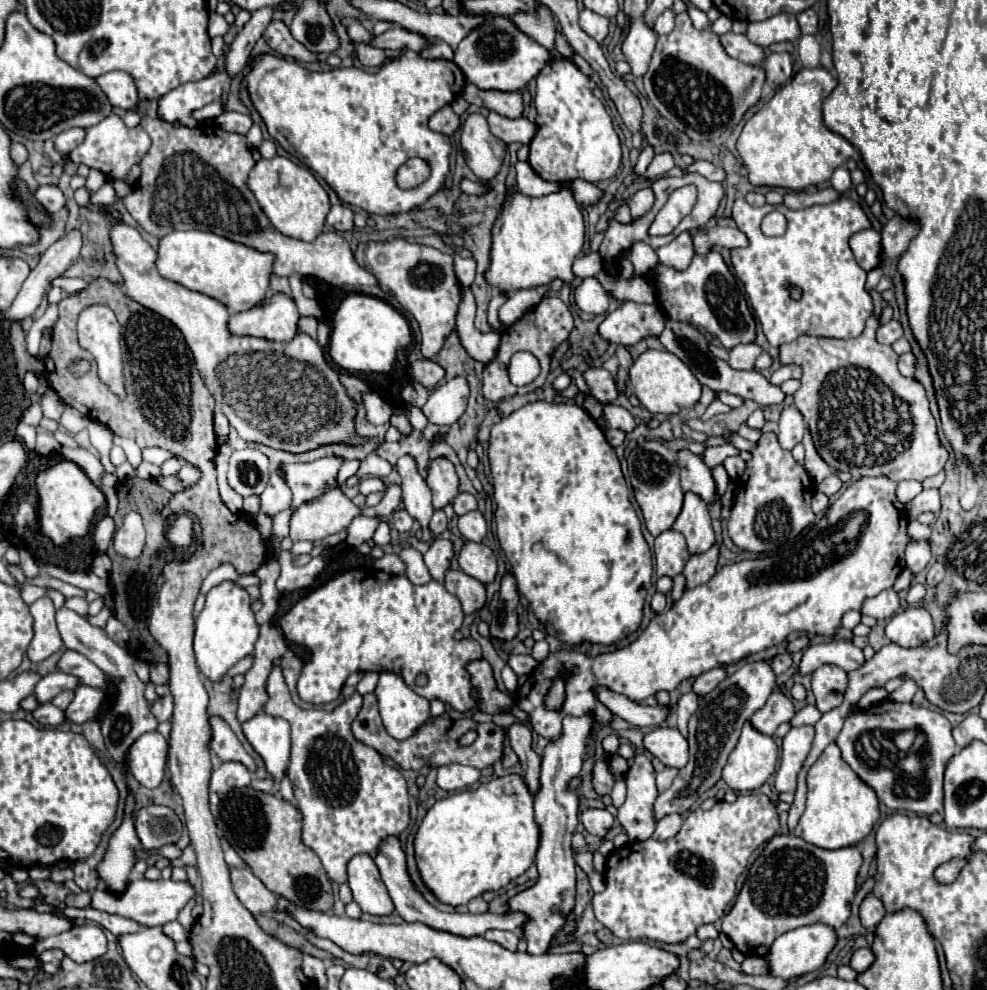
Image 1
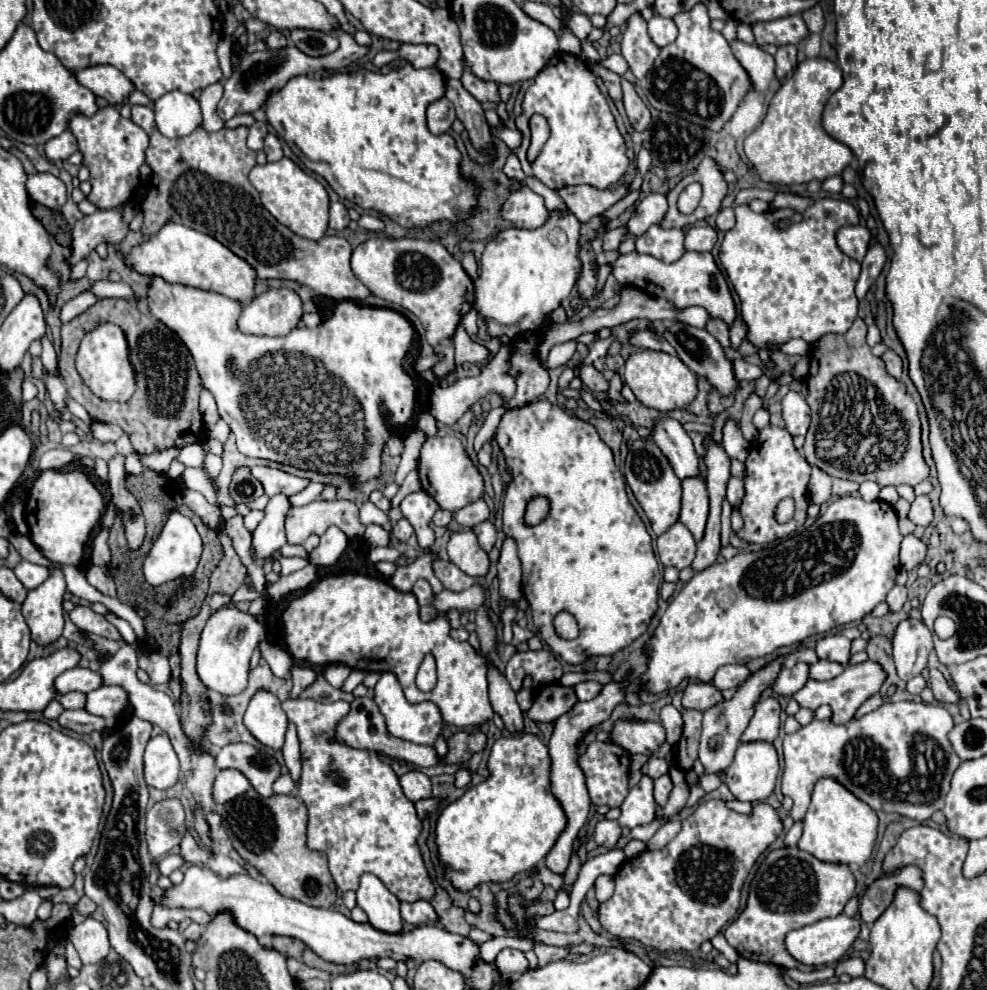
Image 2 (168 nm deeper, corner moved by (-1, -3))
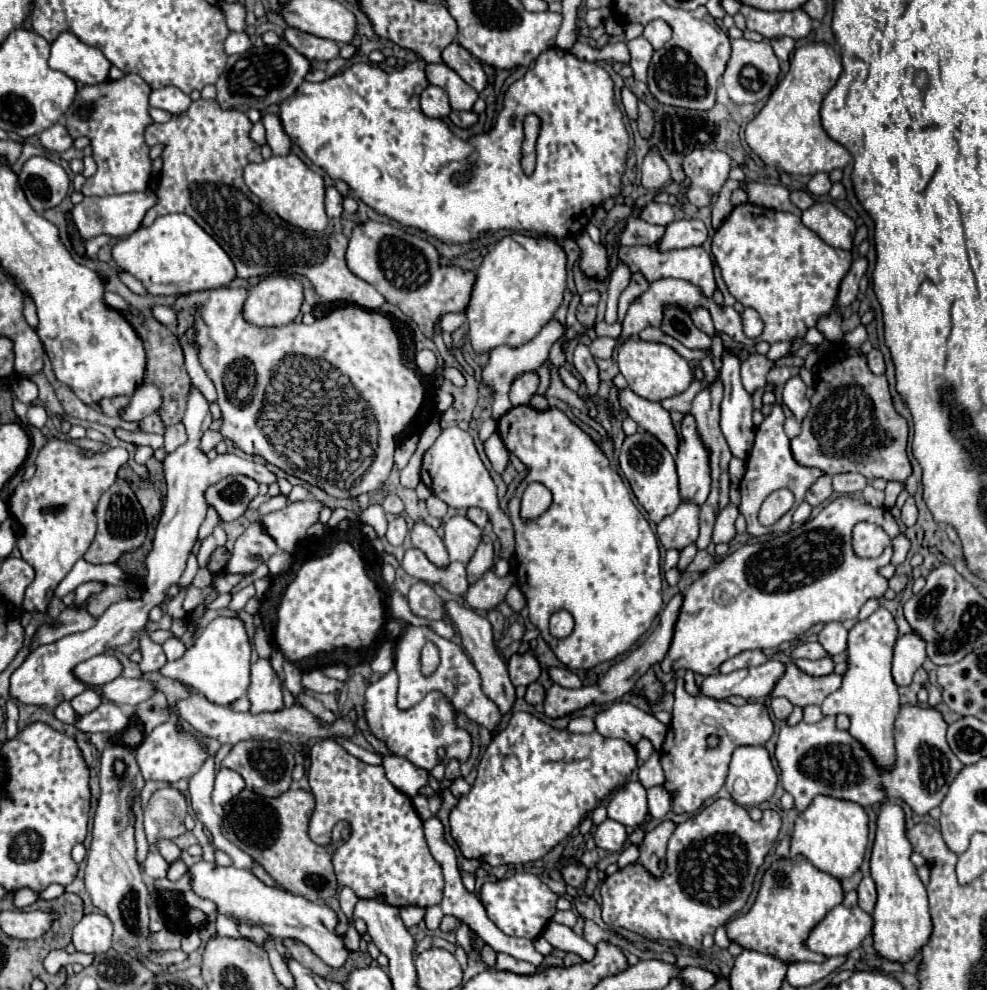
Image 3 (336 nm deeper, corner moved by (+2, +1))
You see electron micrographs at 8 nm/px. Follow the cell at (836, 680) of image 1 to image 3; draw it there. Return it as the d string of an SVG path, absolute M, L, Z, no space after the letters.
M829 656L821 658L821 660L799 658L799 660L795 660L795 664L809 676L827 676L827 674L833 672L833 660Z

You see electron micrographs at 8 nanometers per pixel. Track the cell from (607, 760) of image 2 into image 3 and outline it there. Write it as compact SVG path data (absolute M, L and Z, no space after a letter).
M515 712L507 728L485 750L471 792L451 810L451 834L467 858L485 860L491 866L539 860L563 842L605 796L623 786L635 768L637 752L621 738L605 738L599 732L571 734L551 728L529 712Z

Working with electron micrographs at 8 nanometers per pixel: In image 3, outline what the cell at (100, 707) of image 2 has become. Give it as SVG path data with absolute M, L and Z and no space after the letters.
M119 676L113 682L107 682L101 686L103 698L109 702L115 702L119 706L137 706L143 700L151 698L155 694L155 684L151 680L135 680L135 678L125 678Z

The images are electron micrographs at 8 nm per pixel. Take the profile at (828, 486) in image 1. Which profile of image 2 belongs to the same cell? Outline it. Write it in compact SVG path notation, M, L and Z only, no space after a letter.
M836 478L834 484L832 484L832 494L834 496L846 496L846 494L852 494L858 490L858 484L852 482L852 480L840 480Z

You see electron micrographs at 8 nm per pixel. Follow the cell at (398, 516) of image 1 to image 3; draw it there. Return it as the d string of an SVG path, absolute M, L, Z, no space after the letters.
M401 516L391 518L389 528L387 528L387 534L385 534L385 538L389 540L389 544L391 544L391 546L401 546L405 534L407 534L407 524L405 524L405 520L403 520Z

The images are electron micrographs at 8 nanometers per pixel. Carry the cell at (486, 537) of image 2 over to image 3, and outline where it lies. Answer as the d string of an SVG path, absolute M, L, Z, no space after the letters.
M483 536L483 540L477 546L473 558L467 562L467 580L469 580L469 584L475 584L487 570L493 568L493 558L495 558L493 542L491 542L489 536Z

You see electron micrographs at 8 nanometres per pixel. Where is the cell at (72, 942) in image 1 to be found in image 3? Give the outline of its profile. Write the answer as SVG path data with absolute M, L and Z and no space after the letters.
M101 912L85 914L81 922L73 928L73 944L77 952L89 952L89 954L107 952L111 946L111 936L113 936L113 924Z

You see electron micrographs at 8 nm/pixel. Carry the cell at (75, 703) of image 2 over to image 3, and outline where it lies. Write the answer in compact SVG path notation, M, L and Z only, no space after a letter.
M85 690L81 696L75 696L71 700L71 706L77 714L89 714L101 704L101 696L97 696L93 690Z

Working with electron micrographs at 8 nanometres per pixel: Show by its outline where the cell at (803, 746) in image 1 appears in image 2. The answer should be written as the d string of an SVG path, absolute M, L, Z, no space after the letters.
M888 702L878 710L862 718L852 718L840 726L830 720L812 720L798 732L786 734L782 794L794 800L790 816L802 820L816 780L820 776L832 776L874 810L886 810L926 822L936 810L942 810L952 774L962 762L948 742L952 726L952 716L942 706L924 702Z

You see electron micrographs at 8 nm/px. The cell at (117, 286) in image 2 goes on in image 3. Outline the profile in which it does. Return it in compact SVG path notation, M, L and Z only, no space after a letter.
M155 306L153 308L153 316L165 324L165 326L171 326L171 328L177 328L177 314L173 308L167 308L167 306Z

